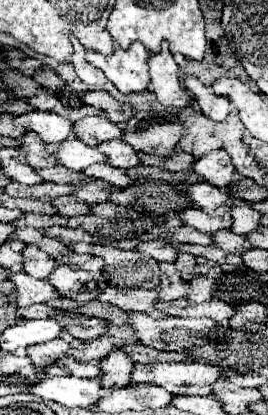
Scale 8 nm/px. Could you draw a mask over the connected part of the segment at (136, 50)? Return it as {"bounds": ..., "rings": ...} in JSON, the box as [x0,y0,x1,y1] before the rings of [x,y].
{"bounds":[87,43,149,93],"rings":[[[133,43],[129,51],[117,49],[113,55],[105,57],[95,51],[87,51],[87,61],[101,69],[107,79],[121,93],[141,93],[149,87],[149,65],[147,65],[147,49],[143,43]]]}

